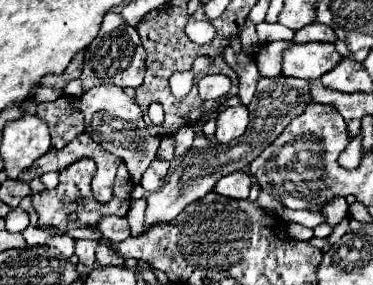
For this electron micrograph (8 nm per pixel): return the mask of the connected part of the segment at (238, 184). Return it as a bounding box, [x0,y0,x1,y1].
[215,170,251,198]

